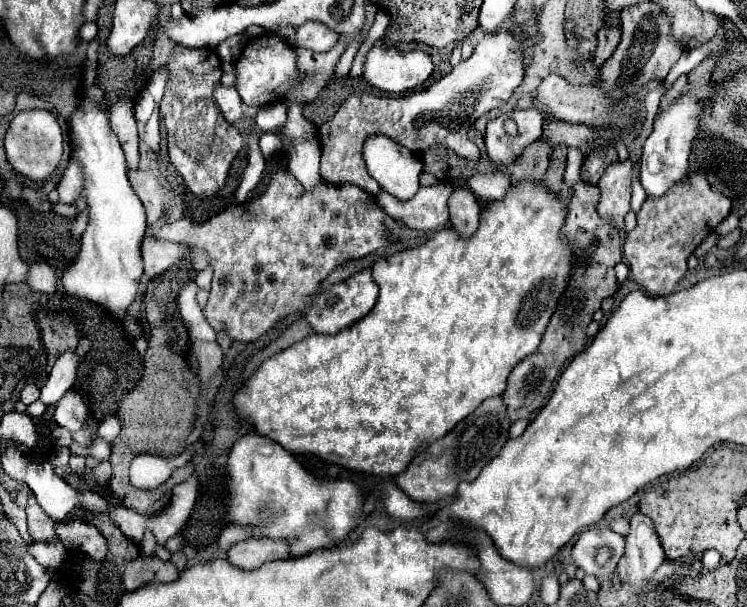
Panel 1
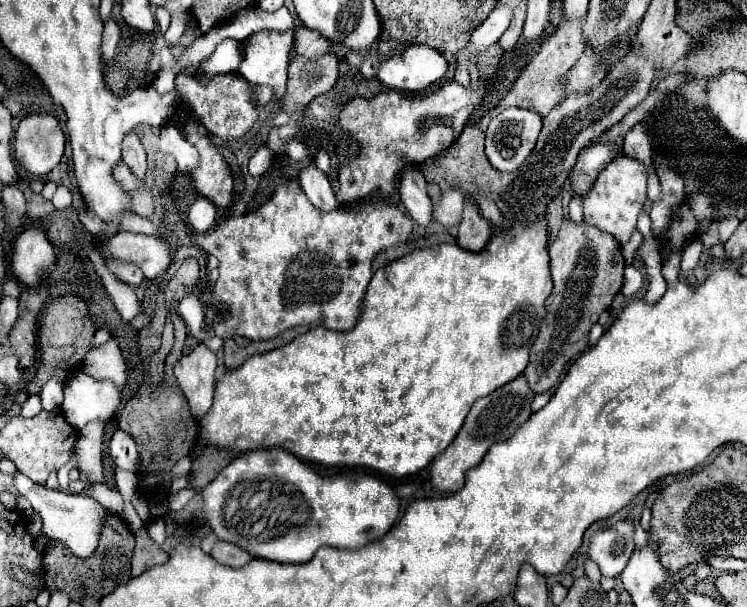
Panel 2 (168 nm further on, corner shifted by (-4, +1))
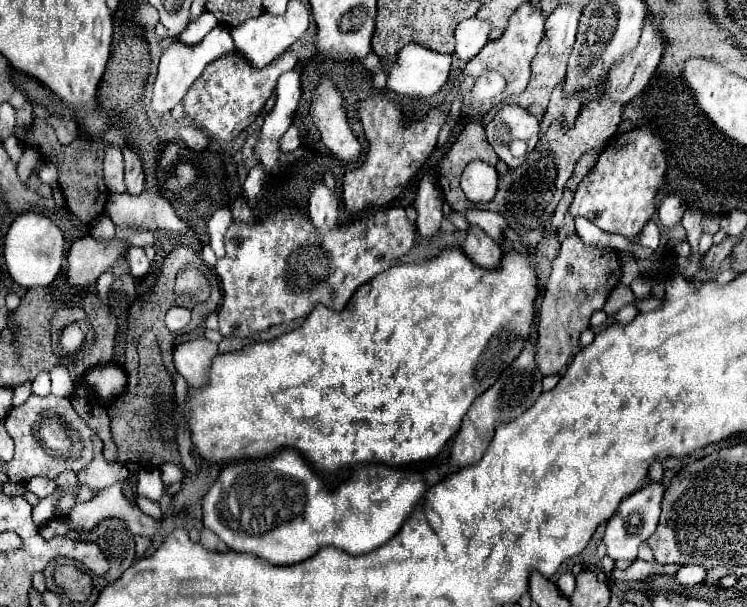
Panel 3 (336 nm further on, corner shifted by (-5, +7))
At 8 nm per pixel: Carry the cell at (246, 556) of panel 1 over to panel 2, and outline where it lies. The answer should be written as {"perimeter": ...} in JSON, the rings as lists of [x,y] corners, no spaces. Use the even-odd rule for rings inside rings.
{"perimeter":[[[215,542],[213,550],[211,550],[211,556],[225,564],[225,566],[233,566],[233,568],[239,568],[239,566],[245,566],[249,560],[253,560],[253,556],[241,548],[237,548],[235,544],[229,544],[229,542]]]}

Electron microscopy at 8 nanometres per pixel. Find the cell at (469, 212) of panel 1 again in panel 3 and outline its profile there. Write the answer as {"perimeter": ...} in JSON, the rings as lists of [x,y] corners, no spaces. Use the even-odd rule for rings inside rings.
{"perimeter":[[[468,226],[468,236],[464,240],[462,250],[474,264],[482,268],[496,268],[502,256],[500,246],[482,228],[476,226]]]}

